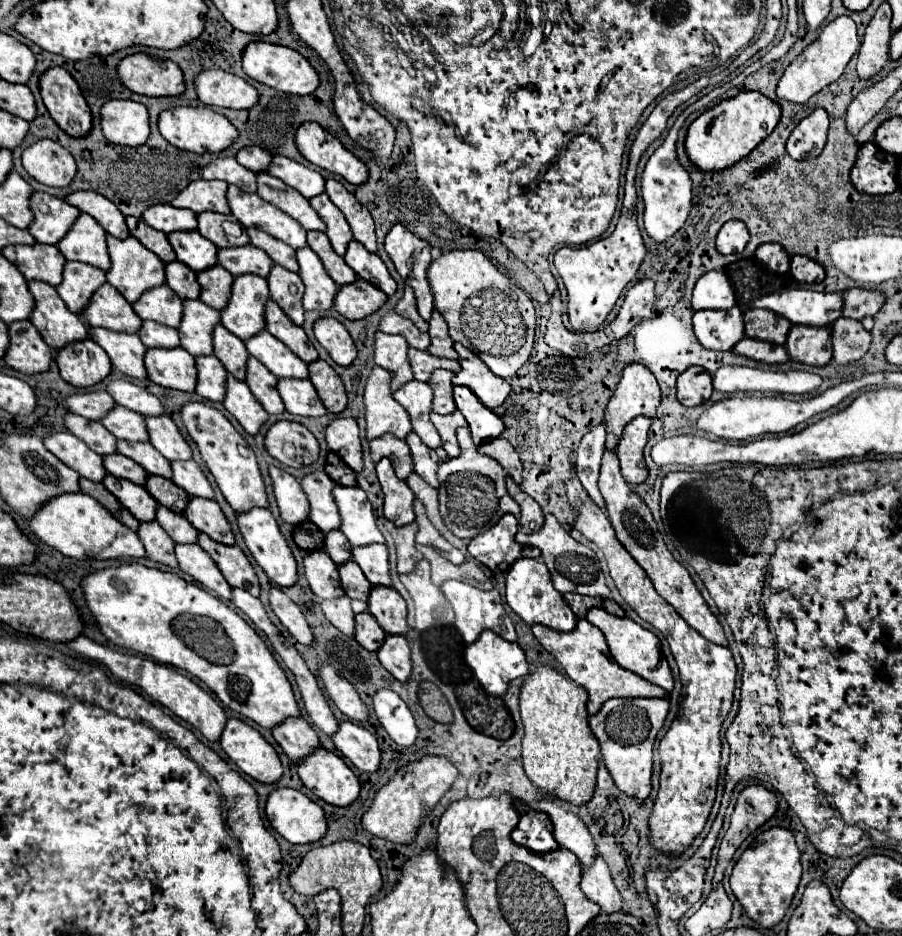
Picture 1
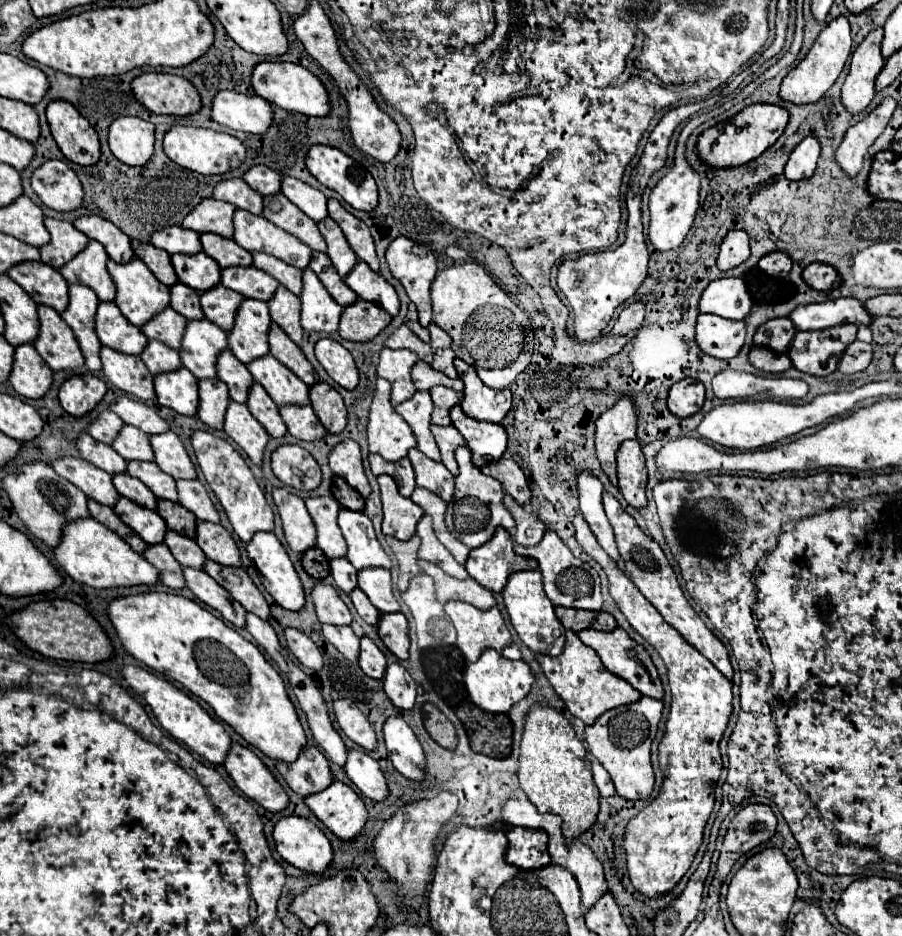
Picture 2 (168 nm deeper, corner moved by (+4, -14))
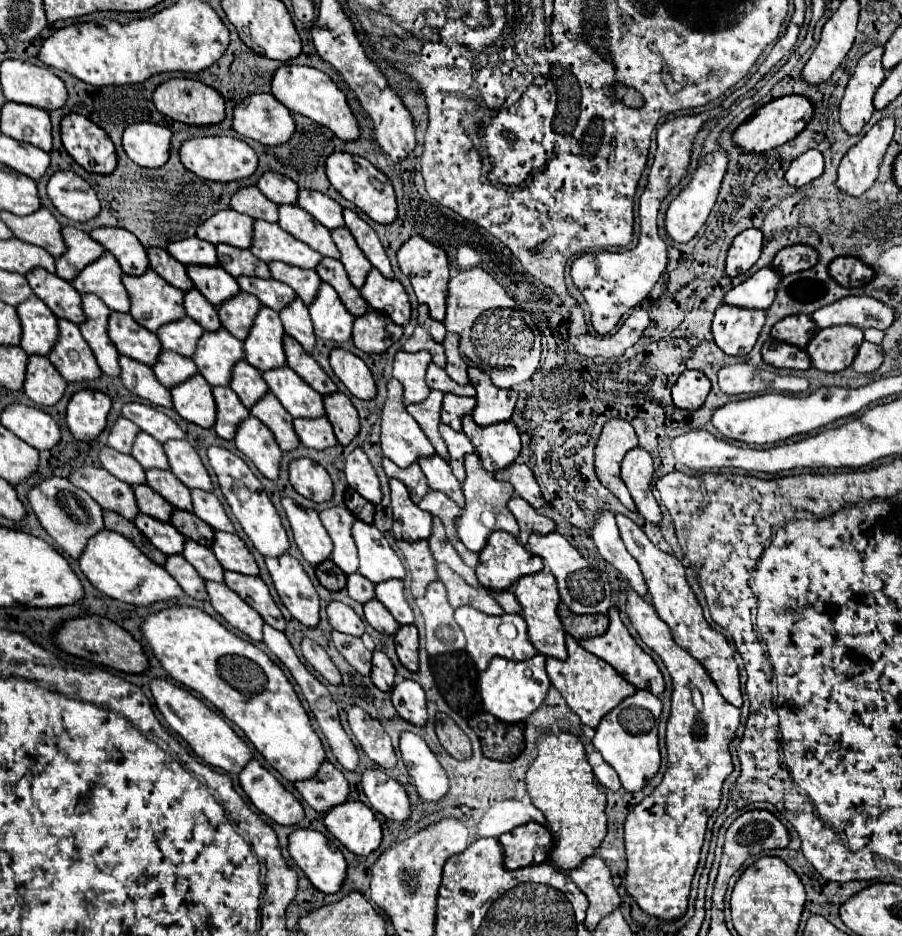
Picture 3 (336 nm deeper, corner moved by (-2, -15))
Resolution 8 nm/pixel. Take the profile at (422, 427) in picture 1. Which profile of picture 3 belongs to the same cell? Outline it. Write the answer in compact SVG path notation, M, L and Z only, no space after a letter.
M431 391L429 397L421 403L413 403L407 407L407 413L419 423L419 427L423 429L423 433L427 435L427 439L431 441L431 445L435 447L435 453L443 459L449 461L449 453L447 453L447 445L441 439L437 425L441 423L439 419L439 411L441 411L441 401L443 401L443 393L441 391Z

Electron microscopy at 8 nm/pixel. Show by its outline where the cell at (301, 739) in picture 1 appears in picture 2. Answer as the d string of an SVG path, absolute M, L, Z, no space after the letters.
M305 746L293 764L277 762L277 770L289 788L303 798L325 790L333 782L329 762L315 746Z

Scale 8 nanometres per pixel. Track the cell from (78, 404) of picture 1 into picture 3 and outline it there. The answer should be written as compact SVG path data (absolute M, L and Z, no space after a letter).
M119 417L119 419L115 421L111 433L109 433L107 445L113 447L113 449L117 449L117 451L121 451L121 453L131 453L133 439L135 439L135 435L137 435L139 431L141 431L141 429L139 429L133 421L129 421L129 419L125 419L125 417Z

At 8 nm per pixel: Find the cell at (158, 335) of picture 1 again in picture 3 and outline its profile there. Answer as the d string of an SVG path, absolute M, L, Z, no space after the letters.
M161 351L157 363L153 365L153 371L157 375L157 379L167 387L175 387L179 383L183 383L185 379L193 377L197 373L195 363L189 357L181 357L175 351Z

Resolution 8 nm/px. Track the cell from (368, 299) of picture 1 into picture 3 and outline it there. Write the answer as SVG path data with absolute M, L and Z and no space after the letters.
M369 309L365 315L355 317L353 343L365 353L381 353L389 349L403 335L403 327L395 325L389 315L379 315Z

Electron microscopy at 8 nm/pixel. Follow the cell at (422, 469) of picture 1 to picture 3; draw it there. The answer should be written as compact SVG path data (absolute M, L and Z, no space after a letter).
M429 455L429 457L421 457L417 463L423 469L423 473L429 481L429 487L433 491L441 491L441 493L449 495L459 507L465 505L461 483L451 473L451 467L447 465L447 461L443 461L439 455Z

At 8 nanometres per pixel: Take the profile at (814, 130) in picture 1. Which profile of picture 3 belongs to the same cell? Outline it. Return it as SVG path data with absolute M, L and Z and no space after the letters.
M809 149L799 155L785 173L785 179L793 187L803 187L823 173L823 155L817 149Z

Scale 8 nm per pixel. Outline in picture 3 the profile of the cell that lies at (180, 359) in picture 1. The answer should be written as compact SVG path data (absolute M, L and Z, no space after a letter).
M195 373L191 379L171 387L173 407L175 411L199 425L199 427L213 427L215 423L215 401L211 395L211 385L205 383L205 379Z

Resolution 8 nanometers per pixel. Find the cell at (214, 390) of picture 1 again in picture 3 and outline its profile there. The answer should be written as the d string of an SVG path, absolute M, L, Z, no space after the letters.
M213 387L213 397L217 403L217 419L213 429L223 439L233 439L237 425L249 415L245 405L229 391L229 387Z

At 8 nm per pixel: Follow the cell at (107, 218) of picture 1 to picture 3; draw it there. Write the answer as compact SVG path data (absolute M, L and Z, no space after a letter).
M99 227L91 231L91 237L101 243L103 247L107 247L109 253L115 255L115 259L119 261L121 269L127 275L141 275L145 273L149 261L145 255L145 247L141 243L137 243L137 237L131 235L129 231L121 231L121 229L113 229L113 227Z

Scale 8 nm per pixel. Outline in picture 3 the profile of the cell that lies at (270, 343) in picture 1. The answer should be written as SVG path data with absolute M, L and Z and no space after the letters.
M283 365L263 373L269 389L293 417L323 417L323 397L311 389L291 367Z

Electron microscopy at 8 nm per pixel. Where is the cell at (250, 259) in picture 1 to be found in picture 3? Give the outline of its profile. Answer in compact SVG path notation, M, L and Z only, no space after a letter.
M237 277L237 283L241 287L241 291L255 295L263 305L281 311L289 301L293 301L297 295L295 291L285 285L279 283L275 279L259 279L259 277Z

